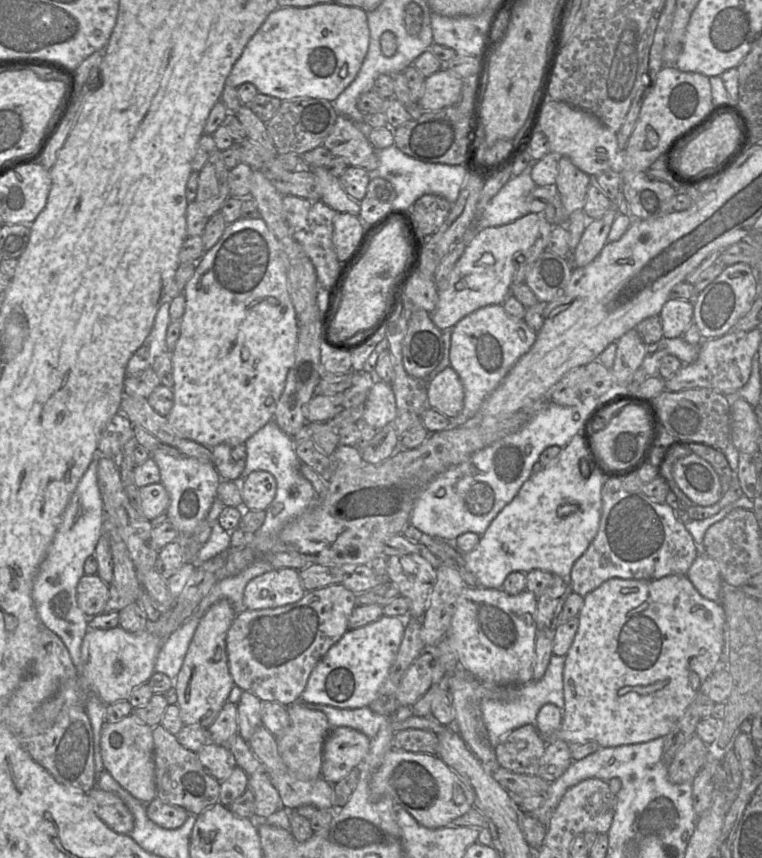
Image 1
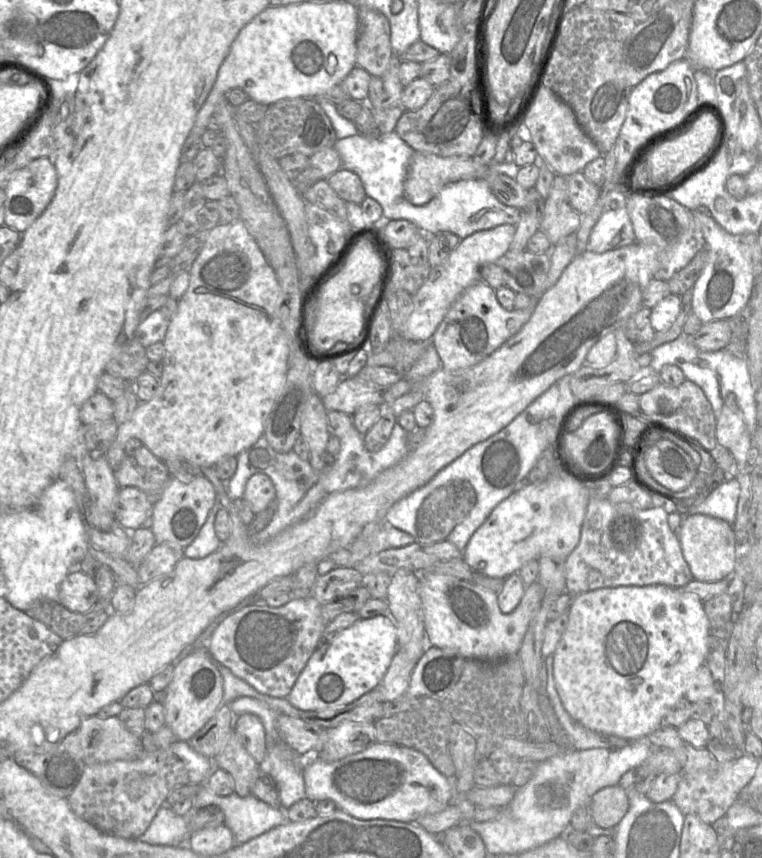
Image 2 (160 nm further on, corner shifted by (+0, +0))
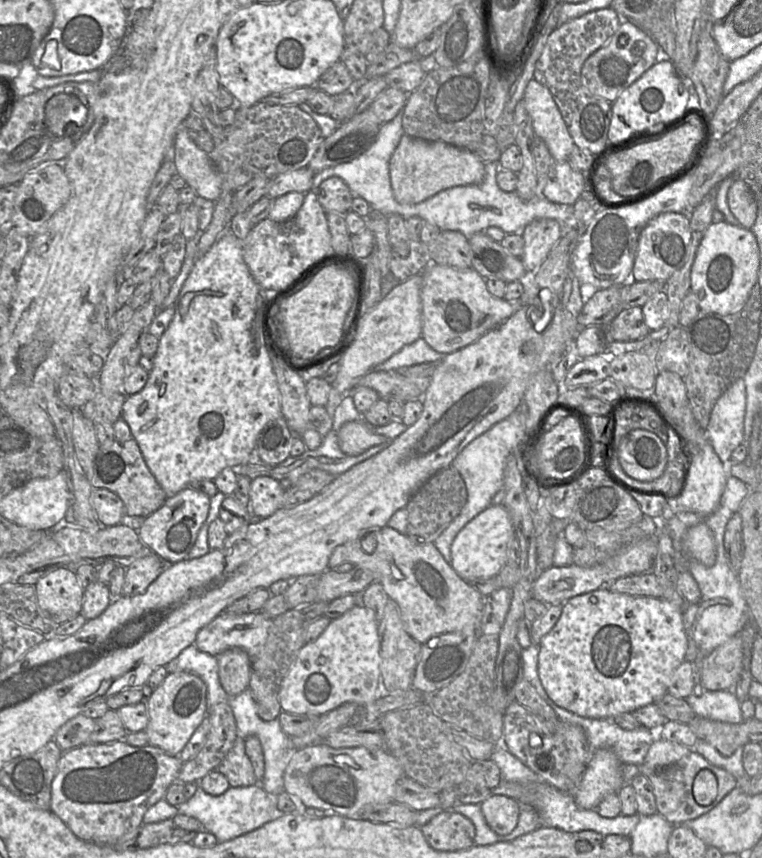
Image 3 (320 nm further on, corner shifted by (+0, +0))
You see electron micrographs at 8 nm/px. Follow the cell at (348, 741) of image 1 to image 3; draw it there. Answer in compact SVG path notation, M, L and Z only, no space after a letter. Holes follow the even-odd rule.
M353 594L359 597L359 602L349 611L344 613L338 618L332 619L323 633L313 642L306 643L298 652L297 657L291 664L289 671L283 678L279 688L279 701L283 712L291 714L304 715L304 716L321 716L331 710L334 710L346 703L355 703L361 709L363 709L363 717L359 723L354 726L356 729L365 729L374 723L379 723L380 712L376 708L376 690L378 688L378 682L381 678L380 672L380 633L379 622L376 620L374 612L364 607L360 602L360 594Z

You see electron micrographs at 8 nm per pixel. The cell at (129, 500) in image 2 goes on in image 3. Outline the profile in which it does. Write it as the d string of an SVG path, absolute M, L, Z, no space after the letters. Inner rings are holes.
M93 488L90 503L101 525L115 526L125 518L125 506L121 498L106 488Z

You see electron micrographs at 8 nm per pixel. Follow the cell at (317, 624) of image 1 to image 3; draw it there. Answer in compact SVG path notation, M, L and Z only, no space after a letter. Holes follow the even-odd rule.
M224 611L199 630L194 645L212 656L217 656L229 648L239 647L246 651L251 661L264 647L272 624L273 619L266 617L259 611L244 614Z

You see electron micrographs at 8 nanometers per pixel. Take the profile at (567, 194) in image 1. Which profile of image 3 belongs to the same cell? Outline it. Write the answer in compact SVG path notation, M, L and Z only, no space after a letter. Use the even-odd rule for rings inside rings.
M536 219L522 229L524 252L520 259L527 273L534 273L539 268L560 235L560 225L552 219Z

